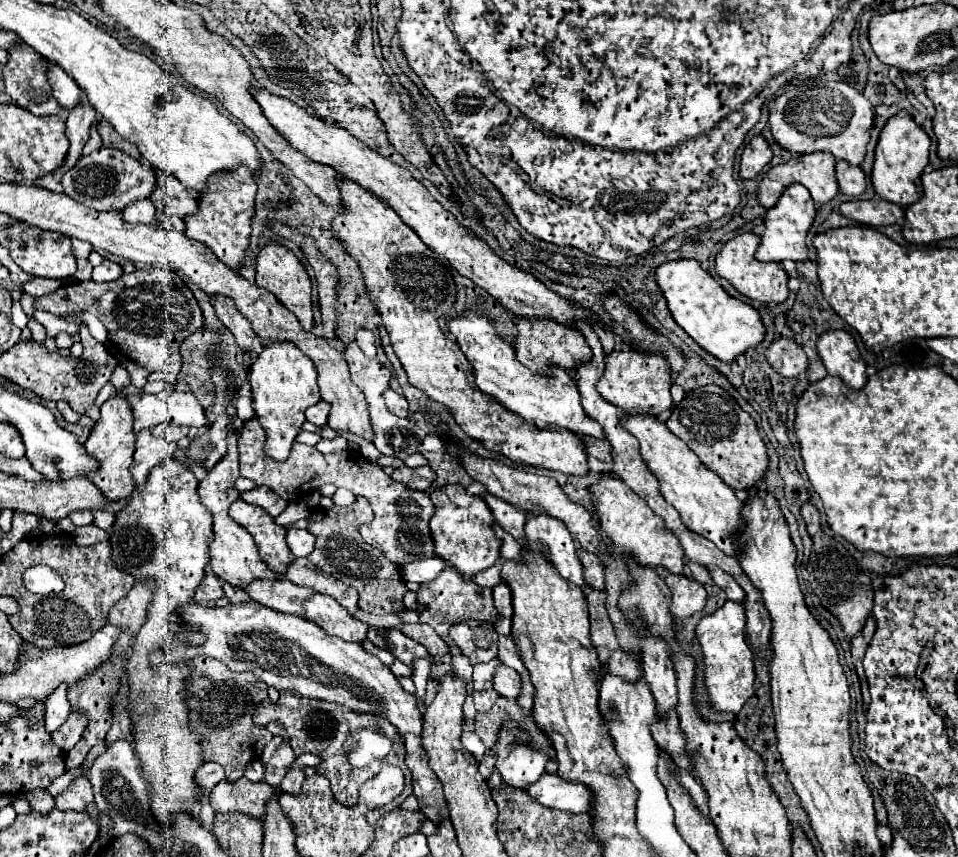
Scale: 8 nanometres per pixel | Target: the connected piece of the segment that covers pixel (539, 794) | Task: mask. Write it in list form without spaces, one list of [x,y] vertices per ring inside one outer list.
[[[549,773],[541,775],[539,781],[525,789],[525,793],[543,807],[561,809],[569,813],[589,813],[593,801],[593,795],[585,785],[565,781]]]

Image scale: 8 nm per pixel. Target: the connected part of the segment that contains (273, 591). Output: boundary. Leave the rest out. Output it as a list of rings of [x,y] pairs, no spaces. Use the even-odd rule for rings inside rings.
[[[257,579],[243,587],[243,591],[249,595],[249,599],[279,613],[291,615],[303,615],[303,601],[313,595],[311,589],[299,587],[287,579]]]

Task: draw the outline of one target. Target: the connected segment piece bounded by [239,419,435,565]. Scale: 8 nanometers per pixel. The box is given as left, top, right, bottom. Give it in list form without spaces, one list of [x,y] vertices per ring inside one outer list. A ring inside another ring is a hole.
[[[257,419],[245,421],[241,425],[241,435],[239,435],[241,477],[253,479],[257,485],[269,487],[273,493],[279,493],[285,501],[295,501],[297,493],[311,493],[327,483],[335,487],[345,487],[353,491],[355,495],[371,497],[375,517],[369,525],[363,524],[360,527],[361,537],[365,543],[379,549],[395,565],[433,557],[435,547],[433,547],[433,539],[429,531],[429,519],[435,507],[427,493],[415,491],[403,483],[393,481],[389,475],[383,473],[383,469],[377,463],[371,463],[369,459],[365,459],[363,455],[355,451],[343,449],[331,455],[323,455],[315,451],[315,447],[311,445],[293,443],[289,459],[279,463],[271,457],[265,457],[263,443],[265,443],[265,431],[261,429],[259,421]]]

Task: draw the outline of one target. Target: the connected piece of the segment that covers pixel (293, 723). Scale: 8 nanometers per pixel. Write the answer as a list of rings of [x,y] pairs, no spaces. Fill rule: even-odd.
[[[281,691],[277,703],[265,701],[253,711],[253,721],[257,725],[267,725],[269,721],[281,721],[285,725],[287,735],[291,737],[291,747],[295,755],[303,753],[321,755],[323,763],[317,767],[317,773],[329,779],[335,799],[343,805],[355,805],[359,787],[379,773],[381,761],[399,765],[401,771],[405,773],[405,789],[401,793],[401,801],[413,793],[411,771],[405,765],[405,745],[397,733],[393,737],[385,735],[385,729],[395,727],[391,727],[387,719],[379,719],[379,715],[359,715],[357,711],[347,711],[345,707],[339,707],[339,703],[303,699],[293,691]],[[385,739],[391,739],[389,753]]]

